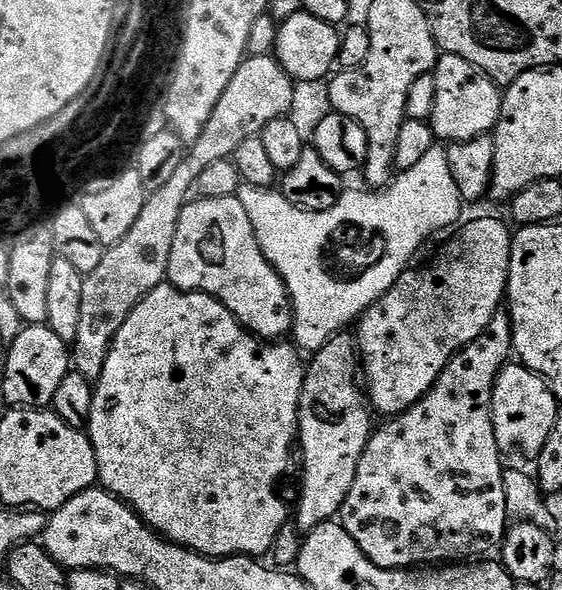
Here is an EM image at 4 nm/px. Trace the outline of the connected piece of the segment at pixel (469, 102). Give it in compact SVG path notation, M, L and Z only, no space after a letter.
M441 55L436 61L434 75L436 98L430 123L437 141L473 140L479 136L489 135L500 123L501 89L486 73L466 62L466 58Z

